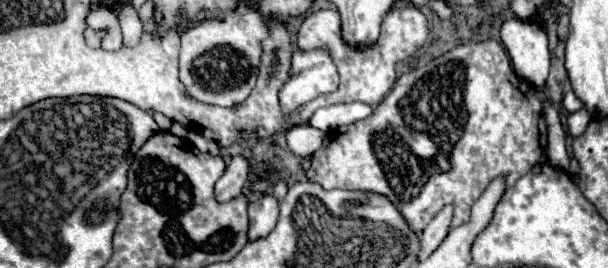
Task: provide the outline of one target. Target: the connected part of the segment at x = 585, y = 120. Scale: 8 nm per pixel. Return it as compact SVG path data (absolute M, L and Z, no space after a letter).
M580 109L580 111L572 113L572 115L568 115L568 123L566 123L568 125L568 135L572 135L572 137L582 135L586 131L590 119L592 117L590 117L590 113L586 109Z

